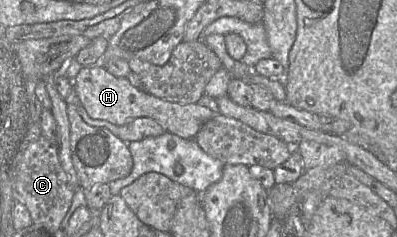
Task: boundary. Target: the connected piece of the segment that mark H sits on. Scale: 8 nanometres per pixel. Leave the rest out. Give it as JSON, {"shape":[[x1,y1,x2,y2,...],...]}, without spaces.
{"shape":[[83,66,73,79,73,88,93,119,123,126,137,118,152,118,167,132,194,139,201,127,217,113,197,103,179,104,153,96,135,87,127,77,116,77,102,66]]}

